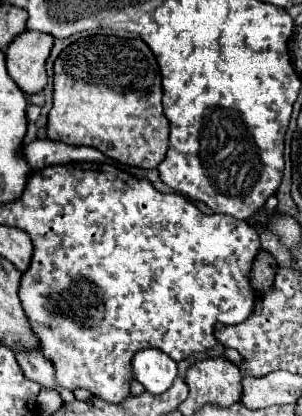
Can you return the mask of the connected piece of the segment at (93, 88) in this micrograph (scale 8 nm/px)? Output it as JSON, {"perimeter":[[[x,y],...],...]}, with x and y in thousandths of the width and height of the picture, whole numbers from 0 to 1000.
{"perimeter":[[[308,87],[301,96],[228,106],[182,144],[175,212],[175,260],[156,293],[156,327],[169,337],[248,351],[308,351],[381,389],[454,404],[520,404],[533,380],[546,380],[560,356],[560,288],[533,255],[533,173],[507,125],[467,91]]]}

